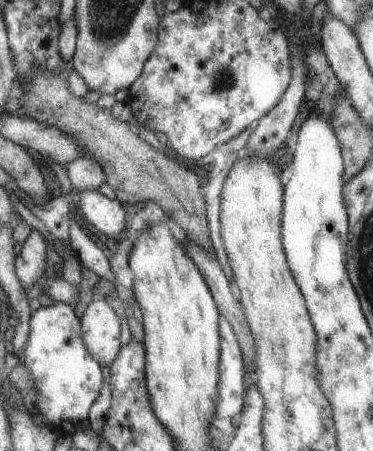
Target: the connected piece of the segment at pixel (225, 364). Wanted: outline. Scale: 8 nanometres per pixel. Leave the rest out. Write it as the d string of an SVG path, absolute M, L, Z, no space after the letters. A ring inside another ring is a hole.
M226 316L221 317L221 381L218 382L216 418L232 418L244 406L244 366L236 332Z

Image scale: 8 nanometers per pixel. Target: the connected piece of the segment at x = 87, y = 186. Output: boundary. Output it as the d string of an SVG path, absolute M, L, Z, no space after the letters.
M79 158L76 162L65 166L69 173L73 187L80 191L101 190L108 183L106 168L96 162L94 158Z

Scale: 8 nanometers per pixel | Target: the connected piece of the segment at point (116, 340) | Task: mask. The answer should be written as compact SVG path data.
M92 301L87 310L84 312L83 329L84 329L84 340L90 348L90 352L100 360L102 366L109 369L112 368L112 364L116 362L116 358L120 356L123 346L120 342L122 338L122 318L118 316L118 312L114 310L114 306L108 301Z

